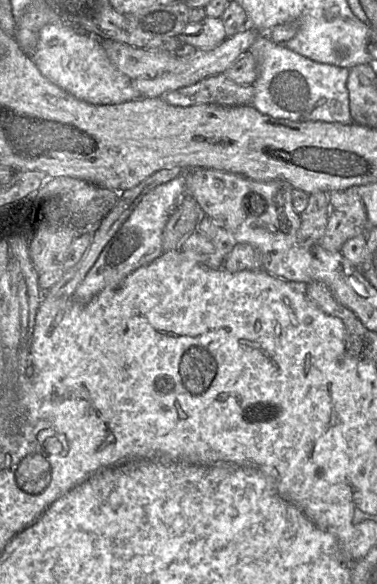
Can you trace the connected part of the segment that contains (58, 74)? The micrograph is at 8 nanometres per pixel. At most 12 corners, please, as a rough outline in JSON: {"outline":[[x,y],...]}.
{"outline":[[65,23],[41,29],[31,58],[79,100],[140,98],[101,40]]}

